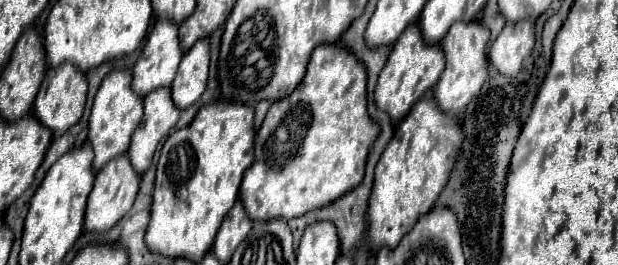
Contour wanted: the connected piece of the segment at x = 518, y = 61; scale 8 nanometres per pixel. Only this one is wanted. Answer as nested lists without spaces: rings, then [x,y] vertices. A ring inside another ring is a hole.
[[[522,22],[522,24],[506,24],[506,28],[500,32],[500,36],[490,46],[488,58],[494,68],[504,76],[516,76],[522,68],[524,58],[534,48],[534,24]]]

